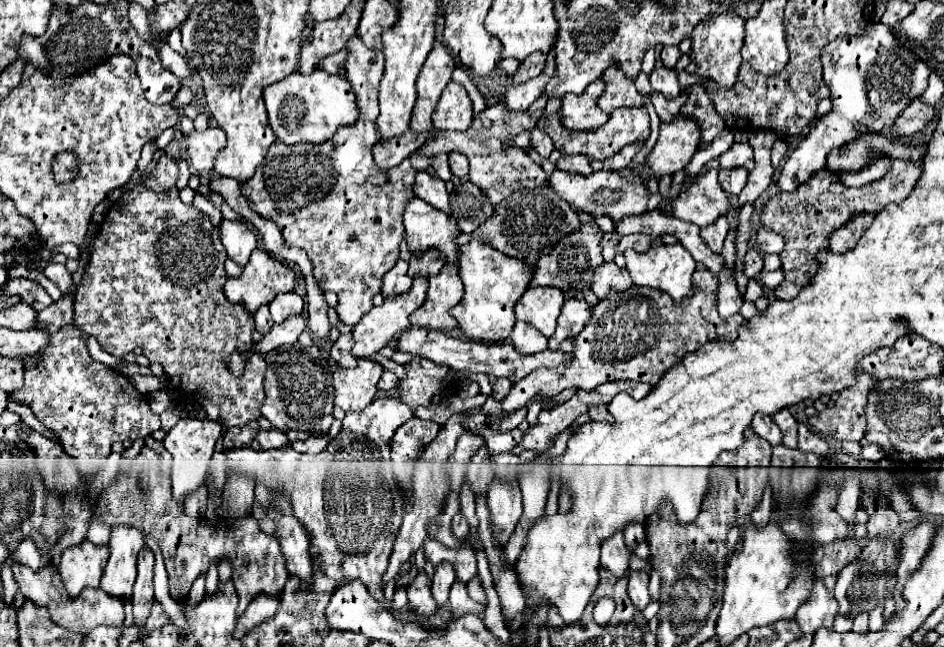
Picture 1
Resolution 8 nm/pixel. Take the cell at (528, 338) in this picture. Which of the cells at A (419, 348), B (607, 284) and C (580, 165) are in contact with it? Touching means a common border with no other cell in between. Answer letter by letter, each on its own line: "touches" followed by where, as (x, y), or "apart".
A: touches (524, 352)
B: apart
C: apart

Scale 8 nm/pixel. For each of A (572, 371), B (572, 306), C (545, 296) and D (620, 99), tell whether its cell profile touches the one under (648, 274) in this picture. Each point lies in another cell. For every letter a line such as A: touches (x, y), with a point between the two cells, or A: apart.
A: touches (667, 293)
B: apart
C: apart
D: apart

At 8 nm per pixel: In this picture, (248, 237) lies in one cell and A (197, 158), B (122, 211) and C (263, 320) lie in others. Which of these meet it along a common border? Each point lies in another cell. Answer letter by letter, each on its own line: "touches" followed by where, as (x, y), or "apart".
A: apart
B: touches (221, 243)
C: apart

